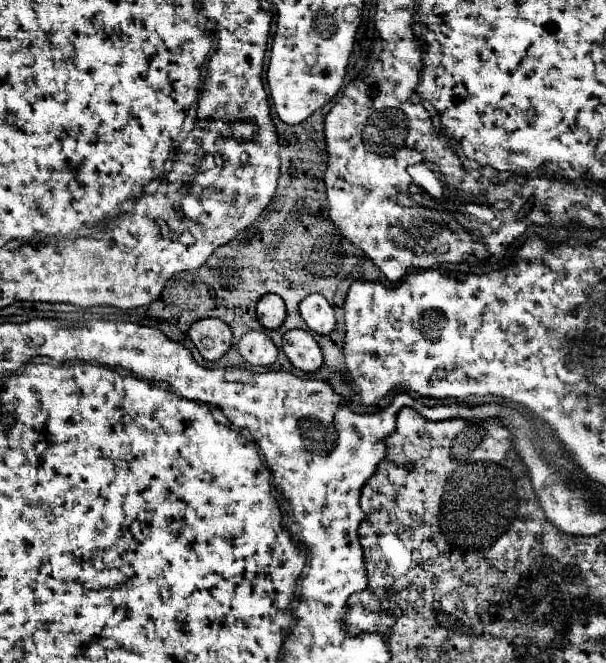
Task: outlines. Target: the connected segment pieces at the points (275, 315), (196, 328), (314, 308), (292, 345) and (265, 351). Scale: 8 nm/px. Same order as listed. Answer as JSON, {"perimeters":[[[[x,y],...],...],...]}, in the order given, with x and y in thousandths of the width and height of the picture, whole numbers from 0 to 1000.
{"perimeters":[[[[439,443],[429,449],[426,456],[426,483],[436,495],[462,495],[469,480],[472,480],[472,462],[469,462],[469,452],[459,446],[459,443]]],[[[333,480],[320,486],[310,507],[340,543],[360,543],[383,522],[383,498],[360,480]]],[[[512,443],[505,452],[495,459],[495,474],[508,495],[525,504],[541,504],[548,501],[554,480],[551,480],[551,465],[541,459],[541,452],[528,443]]],[[[475,498],[465,510],[465,528],[485,555],[518,561],[531,552],[531,528],[505,498]]],[[[413,498],[393,513],[396,537],[419,552],[446,552],[455,546],[459,528],[452,516],[429,498]]]]}

